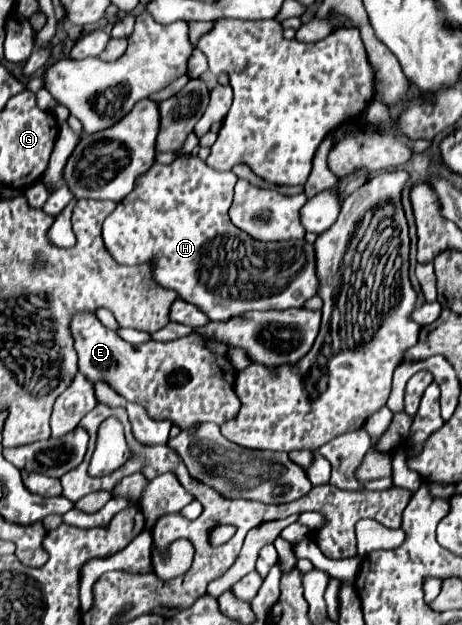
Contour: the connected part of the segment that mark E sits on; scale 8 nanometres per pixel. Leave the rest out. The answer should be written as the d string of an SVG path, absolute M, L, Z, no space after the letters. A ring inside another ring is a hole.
M75 313L71 319L73 347L79 357L79 369L91 383L105 381L127 401L141 403L153 419L169 419L181 429L193 423L225 423L239 411L235 395L235 367L227 355L217 355L207 347L205 335L189 333L181 339L141 345L125 343L115 331L103 327L95 313Z

